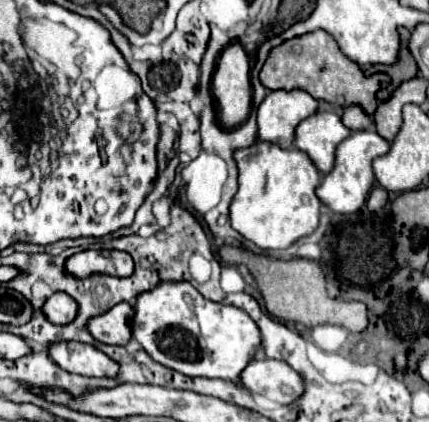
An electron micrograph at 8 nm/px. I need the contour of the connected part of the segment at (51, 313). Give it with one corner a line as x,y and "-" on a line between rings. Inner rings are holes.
56,293
44,303
44,313
54,325
68,325
76,319
78,303
68,293

